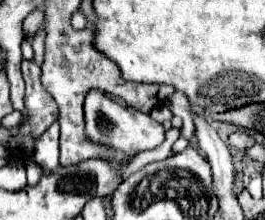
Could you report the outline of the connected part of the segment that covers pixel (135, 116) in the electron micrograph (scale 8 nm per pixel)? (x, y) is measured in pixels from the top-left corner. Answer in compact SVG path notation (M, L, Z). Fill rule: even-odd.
M91 90L85 100L85 134L89 142L109 146L111 150L119 150L125 156L135 156L143 150L153 150L165 140L163 126L151 120L149 114L141 114L133 108L129 110L125 102L101 94L99 90Z

